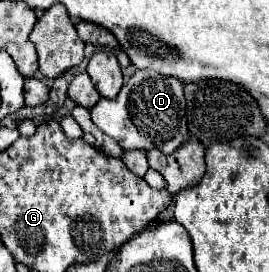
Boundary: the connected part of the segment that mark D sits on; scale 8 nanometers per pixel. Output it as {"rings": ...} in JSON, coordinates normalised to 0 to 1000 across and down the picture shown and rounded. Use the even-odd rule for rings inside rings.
{"rings":[[[509,261],[442,335],[428,364],[390,364],[338,401],[338,438],[346,452],[413,511],[428,511],[457,555],[487,548],[591,548],[613,570],[636,570],[680,518],[695,511],[695,386],[680,357],[680,305],[658,298],[651,283],[599,283],[591,268],[554,268],[554,261]]]}

